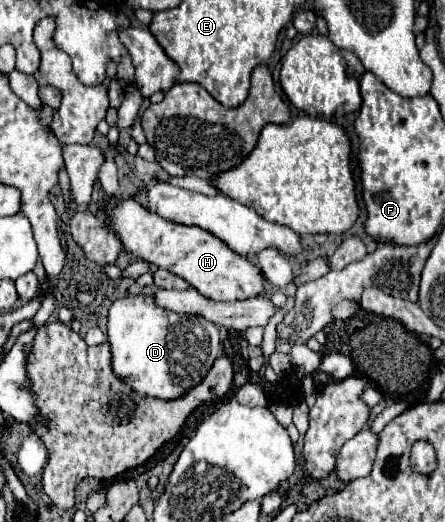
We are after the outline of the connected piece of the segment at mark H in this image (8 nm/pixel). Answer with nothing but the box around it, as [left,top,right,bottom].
[102,200,264,300]

